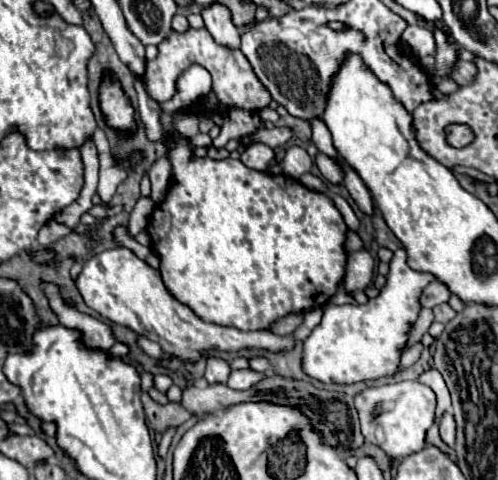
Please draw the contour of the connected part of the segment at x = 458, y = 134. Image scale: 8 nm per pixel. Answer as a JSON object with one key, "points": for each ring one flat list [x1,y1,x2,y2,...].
{"points":[[453,124,453,126,449,126,447,132,449,132,449,136,447,136,449,144,451,144,451,146,457,146,457,148,467,146,467,144,473,140,471,130,469,130,467,126,461,126,461,124]]}

